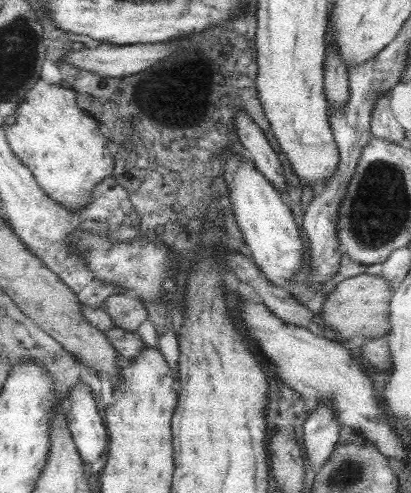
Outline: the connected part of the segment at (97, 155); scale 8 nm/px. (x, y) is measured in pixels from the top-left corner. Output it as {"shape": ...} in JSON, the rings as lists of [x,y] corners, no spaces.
{"shape":[[[39,78],[17,103],[14,117],[13,124],[2,126],[7,144],[19,162],[30,170],[39,188],[69,212],[84,207],[94,186],[110,176],[114,157],[107,151],[105,133],[98,122],[78,105],[76,92],[60,84],[45,83]]]}

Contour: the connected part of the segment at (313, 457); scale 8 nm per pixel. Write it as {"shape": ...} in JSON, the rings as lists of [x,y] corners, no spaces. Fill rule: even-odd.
{"shape":[[[319,405],[311,410],[302,424],[305,456],[311,466],[321,467],[337,444],[340,426],[331,409]]]}

